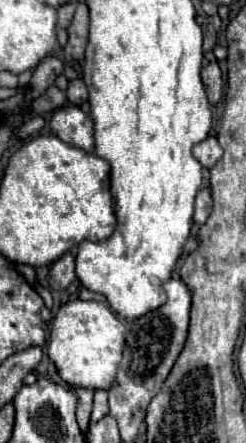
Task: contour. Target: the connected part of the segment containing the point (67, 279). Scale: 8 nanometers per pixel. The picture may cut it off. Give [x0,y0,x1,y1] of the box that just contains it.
[48,252,76,290]

